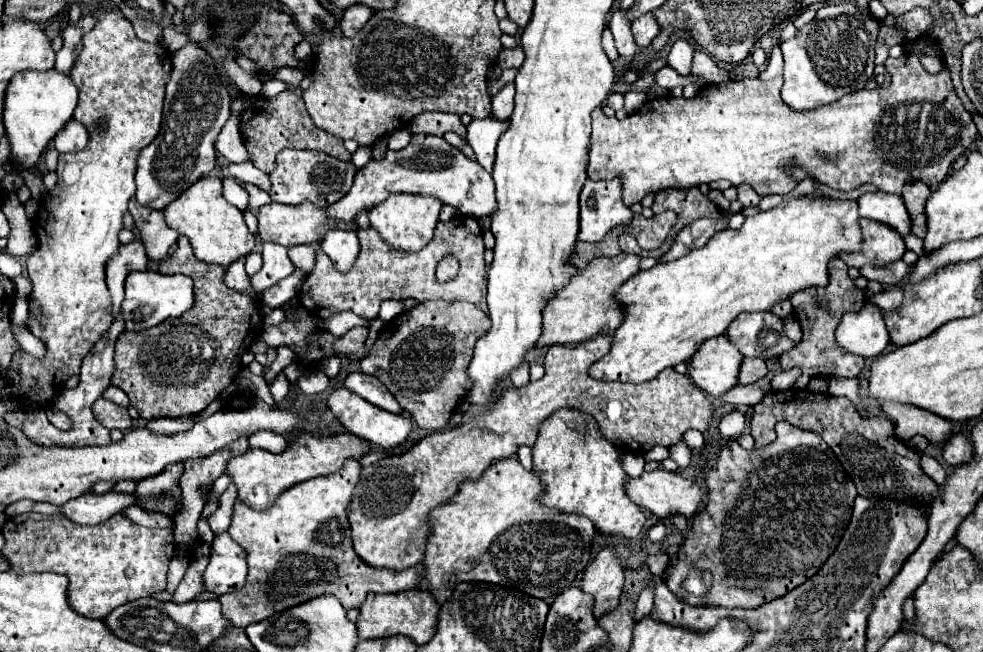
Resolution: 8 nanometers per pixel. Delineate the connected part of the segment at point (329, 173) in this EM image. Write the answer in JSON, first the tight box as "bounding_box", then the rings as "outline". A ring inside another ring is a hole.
{"bounding_box":[270,150,356,206],"outline":[[[284,150],[276,156],[276,168],[270,174],[270,182],[272,182],[270,198],[280,204],[302,204],[310,200],[316,206],[330,206],[346,196],[346,192],[352,188],[354,174],[356,168],[352,162],[342,162],[324,152]]]}

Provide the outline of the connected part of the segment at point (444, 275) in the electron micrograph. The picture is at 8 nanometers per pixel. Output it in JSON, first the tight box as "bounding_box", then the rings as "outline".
{"bounding_box":[436,254,460,284],"outline":[[[448,254],[444,260],[440,260],[440,264],[436,268],[436,280],[438,280],[438,284],[446,284],[446,282],[454,280],[456,274],[458,274],[458,268],[460,268],[458,258],[452,256],[452,254]]]}

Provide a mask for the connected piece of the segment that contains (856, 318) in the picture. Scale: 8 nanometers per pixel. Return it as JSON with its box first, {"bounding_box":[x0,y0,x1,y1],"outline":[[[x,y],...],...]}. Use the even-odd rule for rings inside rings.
{"bounding_box":[836,304,890,356],"outline":[[[866,304],[860,312],[844,314],[836,328],[836,340],[844,350],[858,356],[880,356],[890,344],[880,308],[876,308],[876,304]]]}

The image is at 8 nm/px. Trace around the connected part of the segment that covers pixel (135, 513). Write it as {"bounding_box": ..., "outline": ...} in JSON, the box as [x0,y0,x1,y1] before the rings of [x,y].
{"bounding_box":[122,506,174,528],"outline":[[[128,506],[128,510],[122,512],[126,518],[130,518],[132,522],[140,524],[140,526],[148,526],[148,528],[172,528],[174,524],[162,516],[162,514],[154,514],[154,512],[146,512],[138,506]]]}

